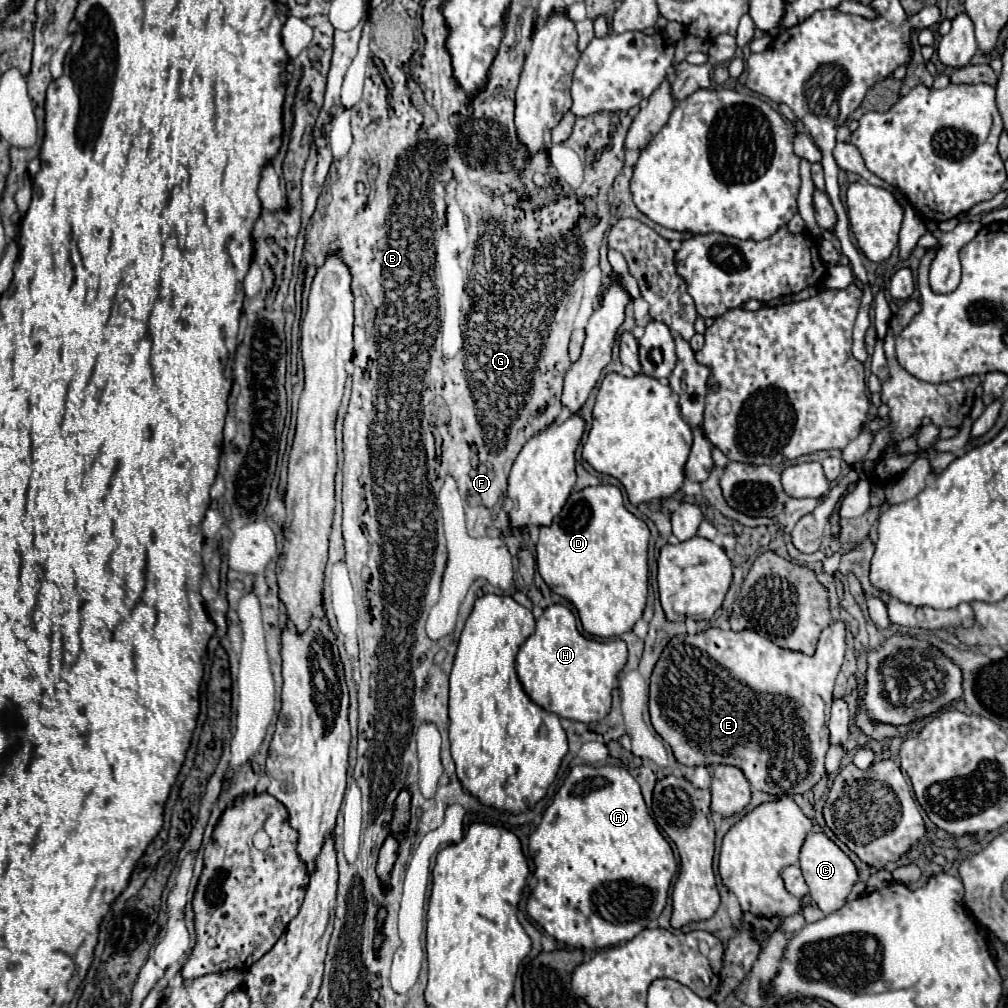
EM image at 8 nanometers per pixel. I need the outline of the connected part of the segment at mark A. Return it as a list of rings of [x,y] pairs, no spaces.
[[[575,766],[529,838],[537,886],[527,898],[527,914],[557,942],[599,950],[635,938],[665,908],[677,862],[669,842],[657,830],[637,780],[621,766]]]

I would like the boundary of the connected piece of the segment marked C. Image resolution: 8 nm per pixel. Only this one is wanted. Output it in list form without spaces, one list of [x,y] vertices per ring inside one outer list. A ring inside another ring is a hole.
[[[813,832],[805,838],[803,848],[801,848],[801,856],[799,856],[799,866],[803,870],[803,878],[809,886],[811,898],[817,902],[819,910],[823,910],[825,914],[837,912],[845,904],[847,894],[851,892],[853,884],[857,882],[855,864],[849,860],[849,856],[833,840],[827,838],[825,832]]]

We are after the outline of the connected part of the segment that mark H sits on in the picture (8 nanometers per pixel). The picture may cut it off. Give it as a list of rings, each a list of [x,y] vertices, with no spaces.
[[[553,604],[537,620],[535,634],[517,654],[517,676],[527,696],[547,712],[577,722],[597,722],[611,710],[611,692],[617,672],[625,666],[623,640],[591,640],[575,628],[575,616],[567,606]]]

